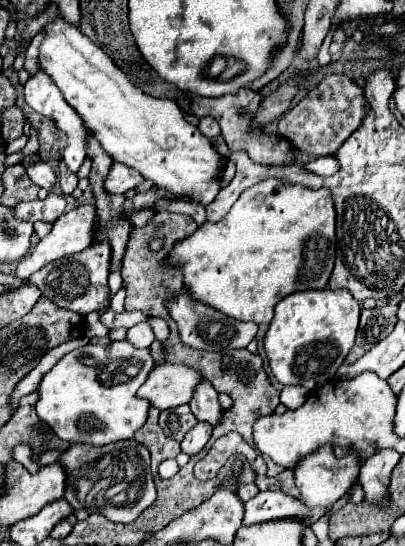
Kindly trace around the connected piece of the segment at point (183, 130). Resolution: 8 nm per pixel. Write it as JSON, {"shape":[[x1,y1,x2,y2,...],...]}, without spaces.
{"shape":[[56,17,54,21,48,21,44,25,44,39,40,45,38,63,40,69,46,71,56,83,56,87,62,91,66,103,74,107,74,111,82,117,84,125,92,131,92,135,100,141,102,149,114,161,136,169,142,177,152,179,154,185,164,187,174,195,186,195,202,205,214,201,220,191,220,155,212,147,212,143,198,131,198,127,190,125,184,119,182,109,174,99,156,99,152,95,146,95,122,73,122,69,118,69,118,65,114,65,114,61,110,61,110,57,102,49,98,49,98,45,94,45,76,25,64,21,62,17]]}

